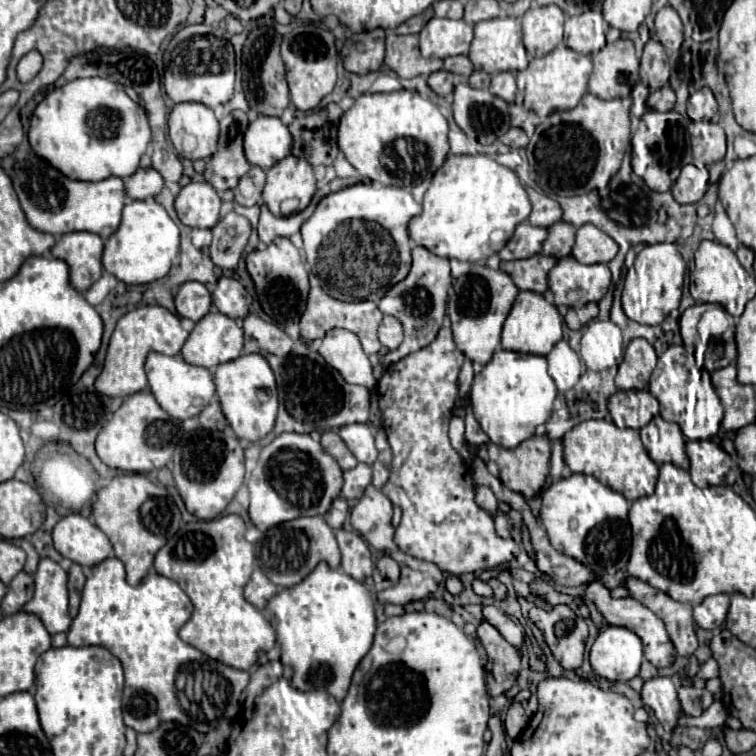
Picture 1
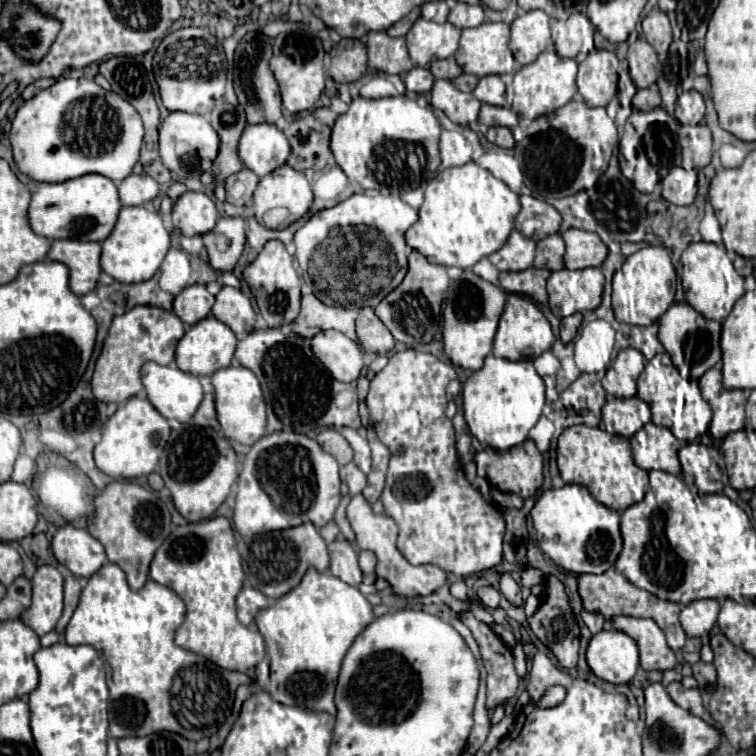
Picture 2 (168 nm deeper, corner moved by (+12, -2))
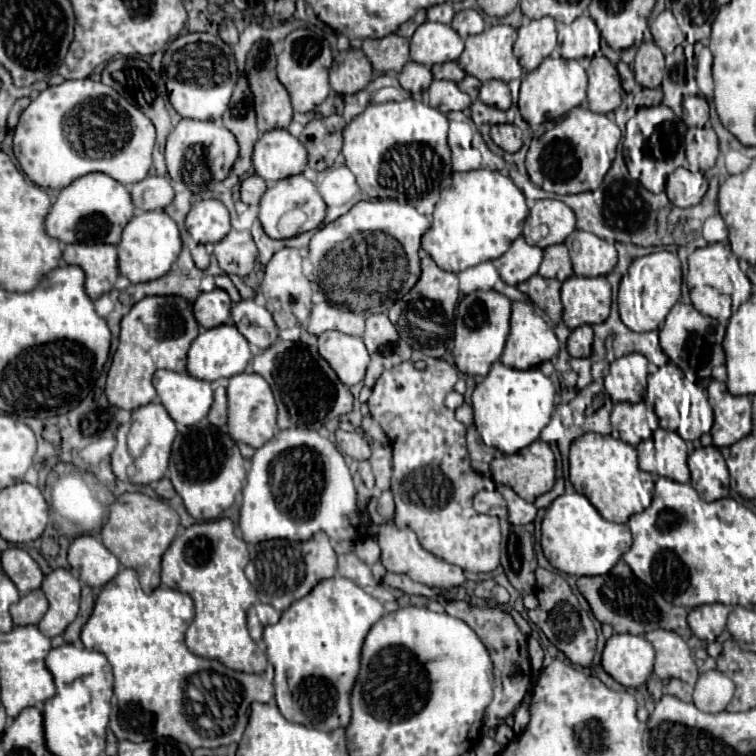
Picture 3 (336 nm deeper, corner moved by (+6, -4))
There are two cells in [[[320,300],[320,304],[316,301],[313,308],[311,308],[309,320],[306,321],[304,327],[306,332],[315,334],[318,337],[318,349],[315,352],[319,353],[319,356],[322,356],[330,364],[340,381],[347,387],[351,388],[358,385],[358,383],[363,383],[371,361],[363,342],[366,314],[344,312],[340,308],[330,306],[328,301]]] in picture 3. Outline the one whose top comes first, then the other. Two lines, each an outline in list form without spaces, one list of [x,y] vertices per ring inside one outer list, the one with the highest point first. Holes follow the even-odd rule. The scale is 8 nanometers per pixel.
[[[320,300],[320,304],[316,301],[311,308],[309,320],[304,327],[306,332],[320,336],[323,332],[338,331],[349,336],[363,337],[366,314],[344,312],[340,308],[330,306],[328,301]]]
[[[327,331],[318,337],[317,350],[340,381],[351,388],[363,383],[369,362],[368,350],[363,337],[349,336],[338,331]]]

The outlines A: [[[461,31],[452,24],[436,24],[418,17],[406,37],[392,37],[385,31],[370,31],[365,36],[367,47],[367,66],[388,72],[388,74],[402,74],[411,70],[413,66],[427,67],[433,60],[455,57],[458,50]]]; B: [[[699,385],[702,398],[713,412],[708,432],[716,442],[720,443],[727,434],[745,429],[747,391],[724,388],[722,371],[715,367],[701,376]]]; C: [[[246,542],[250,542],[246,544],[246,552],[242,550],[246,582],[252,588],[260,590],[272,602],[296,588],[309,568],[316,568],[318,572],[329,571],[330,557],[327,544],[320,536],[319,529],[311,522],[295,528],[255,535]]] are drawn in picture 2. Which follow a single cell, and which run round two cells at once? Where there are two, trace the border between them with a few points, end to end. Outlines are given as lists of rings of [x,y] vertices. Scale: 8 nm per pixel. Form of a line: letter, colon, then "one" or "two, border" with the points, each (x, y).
A: two, border (405, 37), (407, 54), (414, 65)
B: one
C: one

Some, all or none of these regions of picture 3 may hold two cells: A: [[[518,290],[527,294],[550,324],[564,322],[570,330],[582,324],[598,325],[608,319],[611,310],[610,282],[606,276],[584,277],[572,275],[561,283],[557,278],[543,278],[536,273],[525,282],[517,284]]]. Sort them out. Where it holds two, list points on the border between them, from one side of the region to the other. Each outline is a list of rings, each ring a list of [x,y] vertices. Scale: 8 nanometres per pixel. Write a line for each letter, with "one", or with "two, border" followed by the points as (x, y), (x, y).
A: two, border (561, 283), (559, 290), (562, 307), (561, 321)

